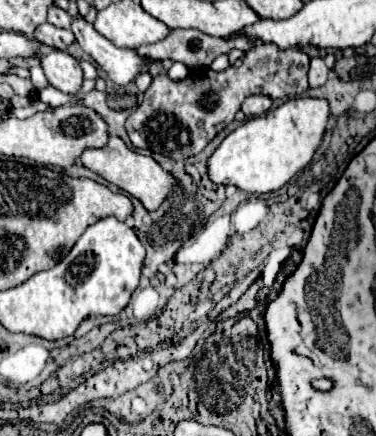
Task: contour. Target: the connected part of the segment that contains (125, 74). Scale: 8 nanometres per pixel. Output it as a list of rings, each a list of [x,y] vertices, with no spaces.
[[[82,16],[72,18],[72,32],[74,32],[80,48],[86,54],[90,54],[98,66],[102,66],[106,70],[106,74],[110,76],[112,82],[116,82],[120,86],[126,86],[146,64],[146,60],[136,56],[136,52],[132,52],[128,48],[118,48],[110,40],[100,36],[94,30],[94,26],[88,20],[84,20]]]

